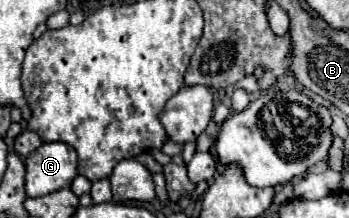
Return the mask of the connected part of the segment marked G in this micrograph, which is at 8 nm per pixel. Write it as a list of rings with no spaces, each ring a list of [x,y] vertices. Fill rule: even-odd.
[[[44,143],[26,157],[26,195],[40,197],[70,187],[76,177],[76,151],[66,143]]]

